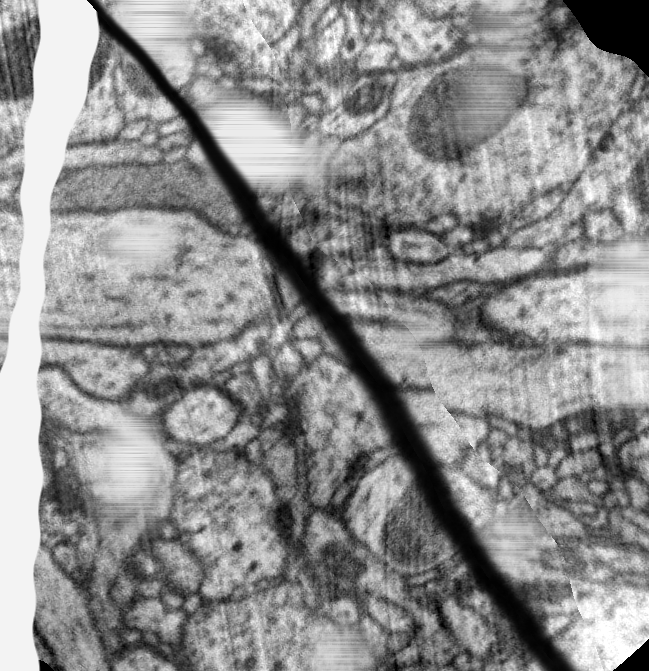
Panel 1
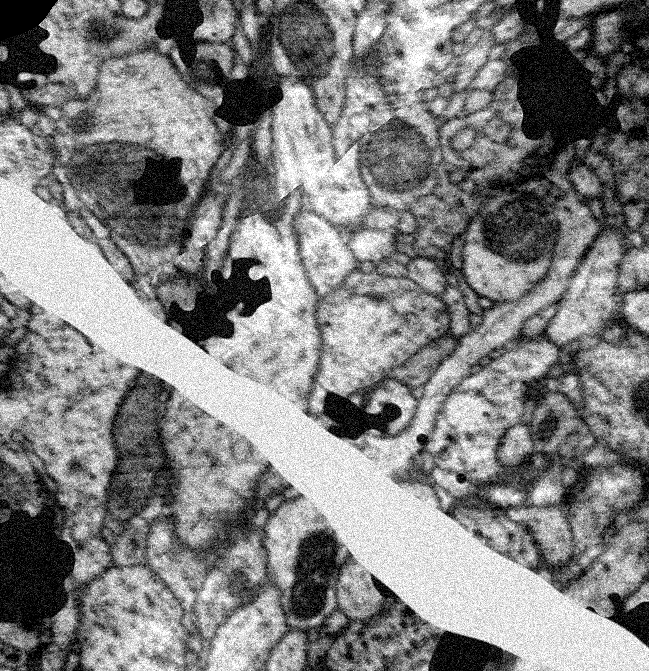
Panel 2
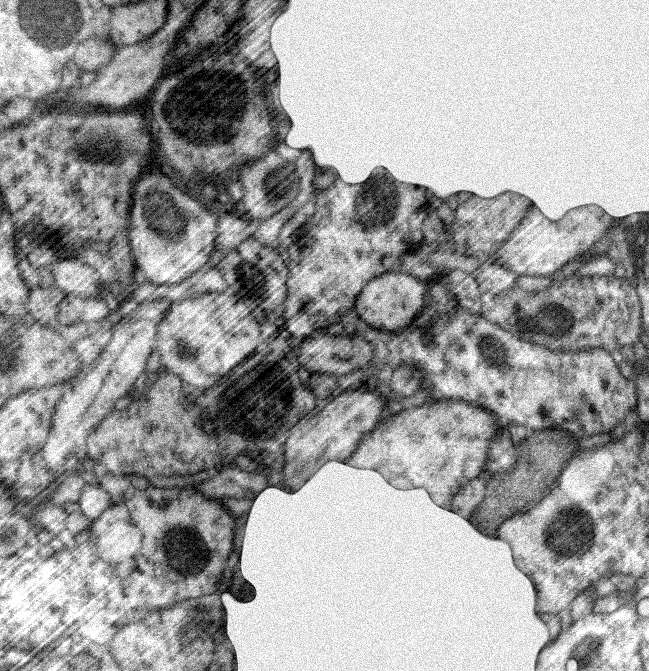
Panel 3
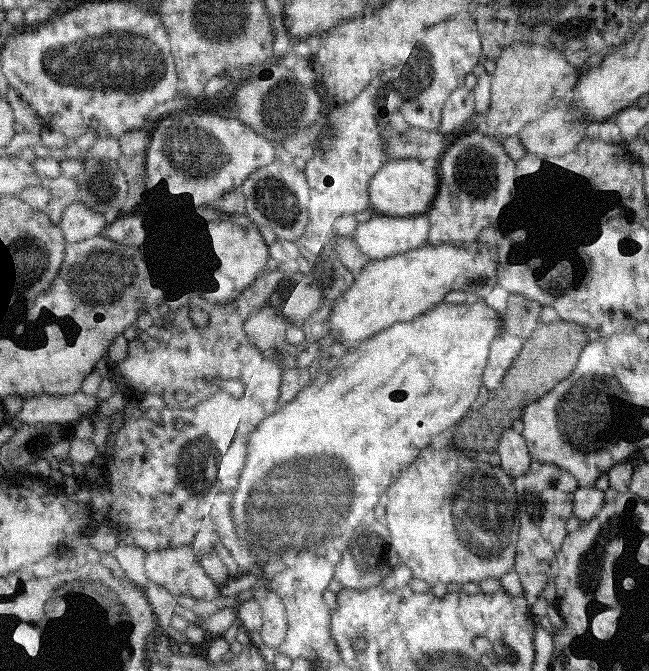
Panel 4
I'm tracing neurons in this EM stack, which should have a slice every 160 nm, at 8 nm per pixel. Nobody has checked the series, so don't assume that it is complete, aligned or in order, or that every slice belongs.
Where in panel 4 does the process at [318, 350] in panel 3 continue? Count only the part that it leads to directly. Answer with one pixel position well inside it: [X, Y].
[385, 236]

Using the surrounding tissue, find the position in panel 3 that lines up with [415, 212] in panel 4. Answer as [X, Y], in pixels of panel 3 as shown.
[388, 331]

